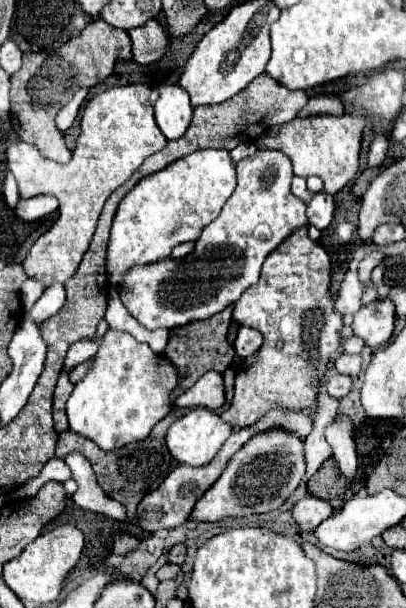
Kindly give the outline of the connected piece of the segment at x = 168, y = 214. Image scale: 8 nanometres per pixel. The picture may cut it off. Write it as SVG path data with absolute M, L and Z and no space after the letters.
M196 150L172 164L168 164L164 170L150 174L142 178L120 202L112 230L110 230L110 244L108 244L108 256L106 256L106 270L108 280L112 284L118 284L122 274L132 264L150 264L162 258L170 256L170 250L176 244L196 240L200 232L220 214L220 208L226 204L228 196L234 192L236 186L236 170L230 162L228 150Z

